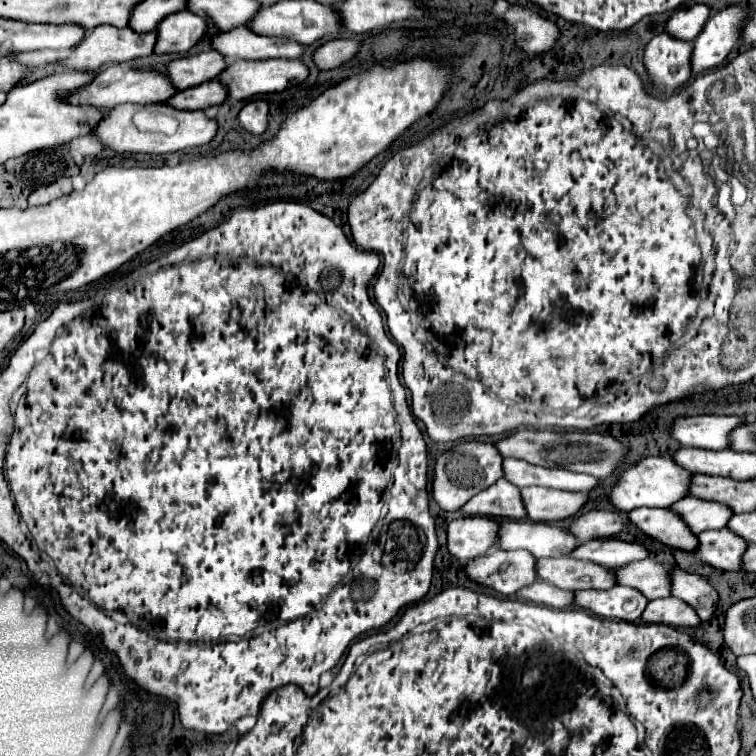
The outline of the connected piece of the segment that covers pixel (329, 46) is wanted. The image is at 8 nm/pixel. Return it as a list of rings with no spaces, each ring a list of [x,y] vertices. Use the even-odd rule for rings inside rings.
[[[331,40],[315,52],[315,62],[323,70],[339,68],[339,66],[347,64],[349,60],[353,60],[357,56],[359,48],[361,48],[361,44],[357,40]]]

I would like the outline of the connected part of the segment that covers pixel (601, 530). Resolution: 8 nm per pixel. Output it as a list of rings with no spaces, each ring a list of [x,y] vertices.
[[[591,510],[573,520],[569,532],[573,532],[581,542],[601,538],[601,536],[617,536],[625,528],[625,514],[619,510]]]

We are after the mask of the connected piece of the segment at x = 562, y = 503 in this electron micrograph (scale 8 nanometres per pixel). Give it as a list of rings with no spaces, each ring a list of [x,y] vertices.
[[[541,486],[521,488],[521,496],[529,520],[535,522],[559,522],[565,518],[573,518],[589,502],[587,494],[563,492],[563,490],[541,488]]]

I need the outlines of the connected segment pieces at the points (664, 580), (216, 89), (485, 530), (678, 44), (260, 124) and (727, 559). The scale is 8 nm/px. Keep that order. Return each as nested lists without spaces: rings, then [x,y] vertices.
[[[647,558],[647,560],[631,562],[623,568],[617,568],[615,576],[617,576],[619,584],[637,588],[649,600],[655,600],[655,598],[671,596],[673,568],[675,566],[667,560],[657,562],[655,558]]]
[[[209,80],[205,84],[179,92],[167,102],[181,110],[205,110],[209,106],[223,104],[225,100],[227,100],[227,88],[219,80]]]
[[[467,516],[453,520],[447,528],[447,548],[461,562],[483,556],[497,544],[499,522],[487,516]]]
[[[667,32],[657,34],[645,48],[645,66],[655,86],[663,90],[675,90],[691,78],[689,56],[693,44],[673,38]]]
[[[253,100],[239,112],[239,122],[247,132],[259,136],[267,130],[267,114],[269,104],[265,100]]]
[[[729,528],[721,530],[705,530],[699,534],[699,548],[697,554],[703,562],[721,568],[721,570],[741,570],[743,554],[747,542],[729,532]]]

